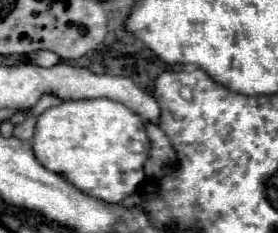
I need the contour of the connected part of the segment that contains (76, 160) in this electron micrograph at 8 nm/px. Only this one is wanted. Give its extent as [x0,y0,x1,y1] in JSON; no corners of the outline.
[32,98,150,204]

